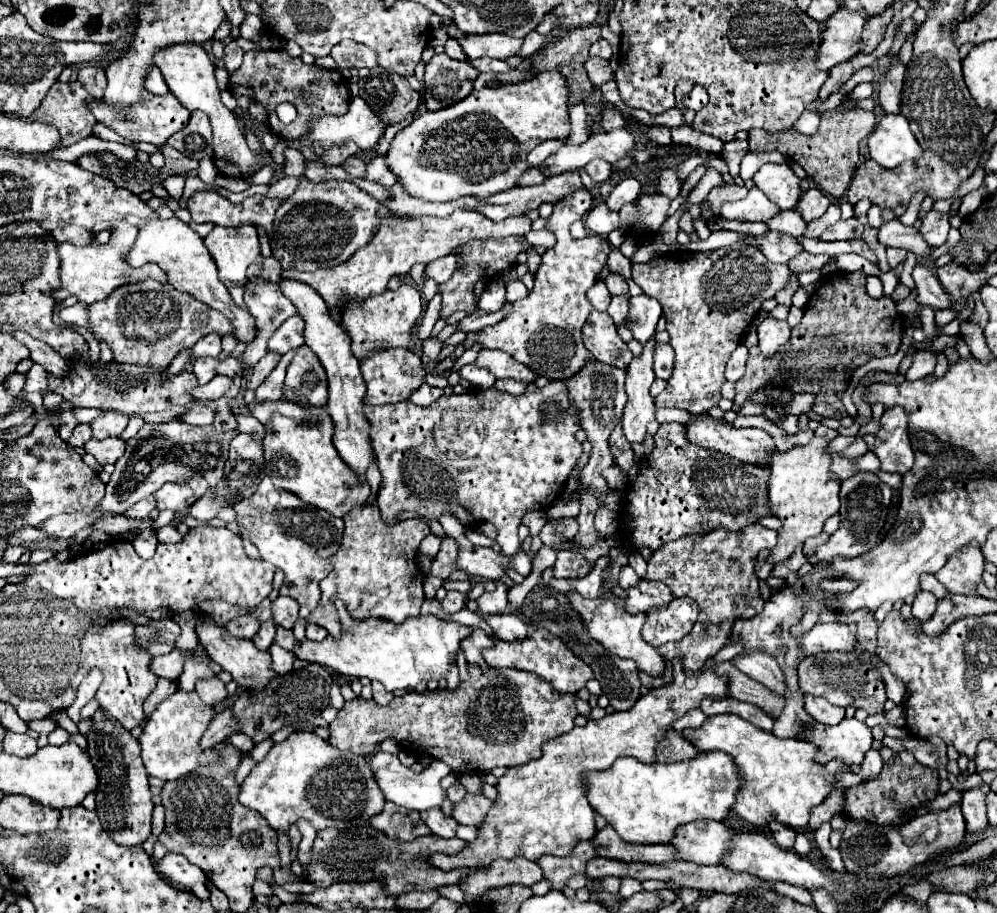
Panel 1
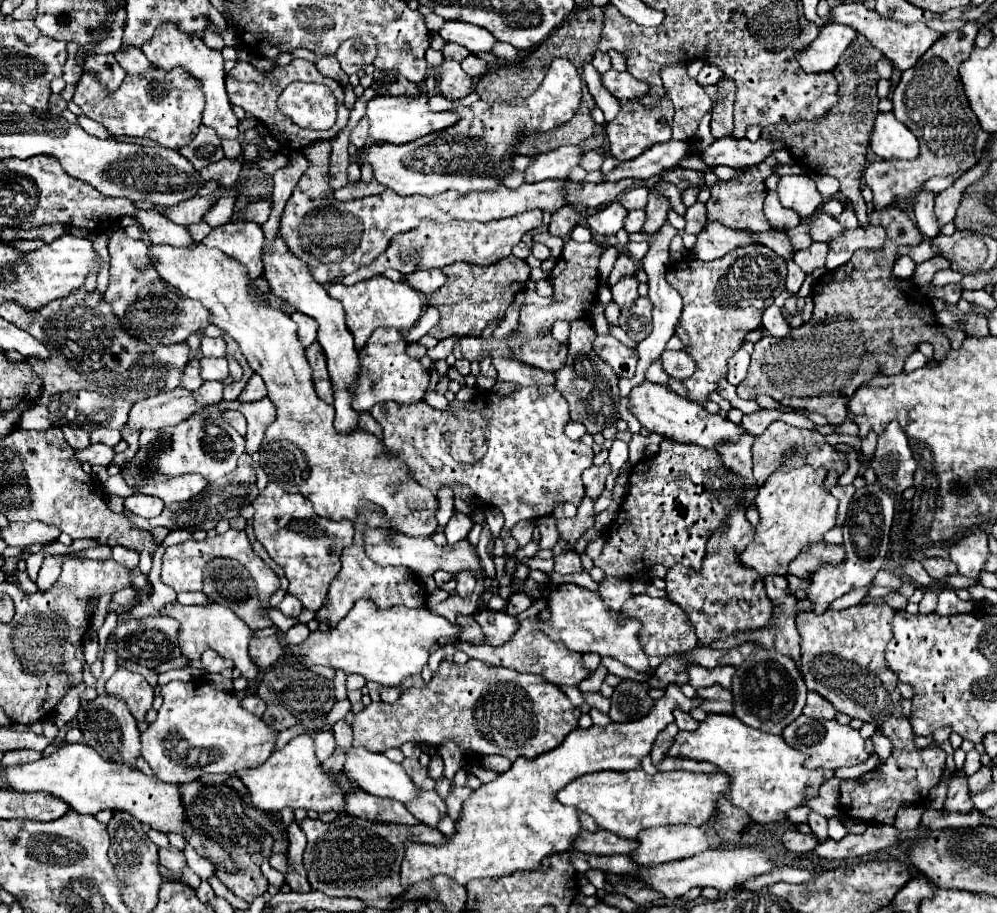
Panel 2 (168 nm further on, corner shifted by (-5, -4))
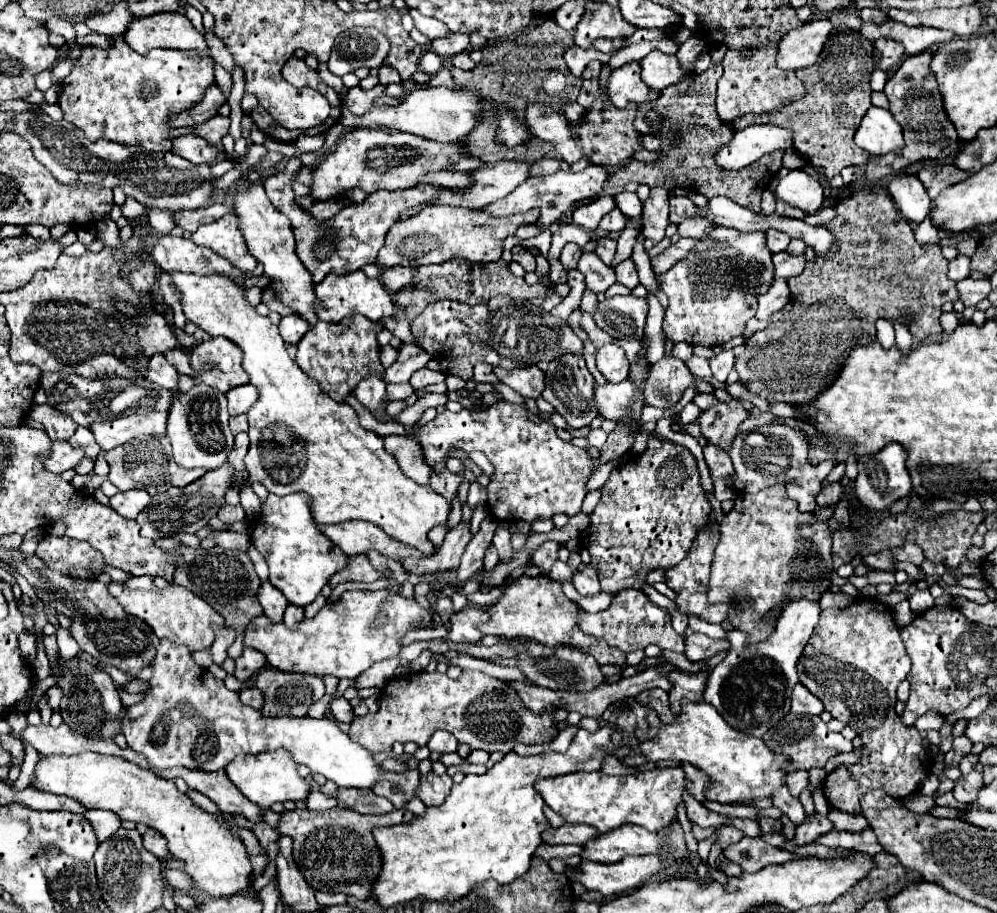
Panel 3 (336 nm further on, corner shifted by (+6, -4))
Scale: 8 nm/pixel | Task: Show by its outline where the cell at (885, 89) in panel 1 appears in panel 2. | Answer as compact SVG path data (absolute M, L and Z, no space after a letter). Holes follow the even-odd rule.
M842 2L842 4L836 4L836 6L832 8L832 14L834 14L834 22L852 26L858 34L864 34L884 56L888 56L888 58L894 62L894 66L896 66L898 70L908 70L910 66L914 66L914 62L918 62L918 58L920 58L934 42L938 42L938 38L944 36L944 32L936 32L936 30L928 28L928 26L922 24L922 22L902 24L902 22L894 22L894 20L890 20L890 18L882 18L876 10L866 8L862 2Z

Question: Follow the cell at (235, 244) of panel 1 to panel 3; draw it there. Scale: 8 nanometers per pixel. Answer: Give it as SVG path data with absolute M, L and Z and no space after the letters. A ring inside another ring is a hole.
M227 214L215 220L213 224L197 228L191 234L191 240L199 246L211 248L213 252L227 258L235 268L243 272L251 272L257 266L255 258L247 254L247 244L239 230L239 220L235 218L235 214Z

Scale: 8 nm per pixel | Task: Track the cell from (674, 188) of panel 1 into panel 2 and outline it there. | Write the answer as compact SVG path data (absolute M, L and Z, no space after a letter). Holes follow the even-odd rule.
M652 192L648 206L646 206L646 226L642 228L642 234L658 232L662 228L662 224L666 222L668 210L670 210L670 202L664 196Z

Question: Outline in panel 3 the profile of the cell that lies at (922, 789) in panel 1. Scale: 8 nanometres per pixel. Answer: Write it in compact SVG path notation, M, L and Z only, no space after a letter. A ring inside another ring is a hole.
M855 600L845 610L827 608L821 612L819 624L805 646L803 656L797 662L799 682L825 704L825 710L833 718L851 724L857 730L857 734L863 738L863 748L865 748L859 764L841 766L825 778L823 794L833 808L849 814L861 814L861 796L867 790L879 788L891 794L893 798L905 798L917 792L921 782L929 774L929 756L927 750L923 748L923 738L919 744L919 732L915 728L903 726L895 714L895 702L897 702L895 690L899 682L905 680L909 668L911 660L899 638L899 628L893 622L889 606L881 604L879 600Z

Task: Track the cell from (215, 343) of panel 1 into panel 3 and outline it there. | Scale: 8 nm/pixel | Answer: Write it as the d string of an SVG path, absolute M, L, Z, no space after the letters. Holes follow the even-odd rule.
M209 338L191 350L191 364L195 366L195 370L199 370L199 366L203 366L203 362L207 360L213 360L213 370L209 372L211 380L201 382L217 388L219 392L227 392L235 386L249 382L245 370L241 368L241 350L227 338ZM223 376L225 380L213 380Z

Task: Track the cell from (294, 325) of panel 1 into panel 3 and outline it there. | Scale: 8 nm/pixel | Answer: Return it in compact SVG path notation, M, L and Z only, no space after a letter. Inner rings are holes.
M289 314L279 322L279 330L287 344L297 344L309 330L309 324L303 318L299 318L297 314Z

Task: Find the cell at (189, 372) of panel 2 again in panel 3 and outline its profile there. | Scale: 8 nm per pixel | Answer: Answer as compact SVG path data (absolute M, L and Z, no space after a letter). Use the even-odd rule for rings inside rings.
M155 354L155 358L151 358L151 366L145 376L167 390L175 390L179 384L179 372L165 360L163 354Z

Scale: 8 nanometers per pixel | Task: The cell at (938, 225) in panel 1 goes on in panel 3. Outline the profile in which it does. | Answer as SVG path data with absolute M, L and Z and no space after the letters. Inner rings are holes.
M901 174L893 178L889 182L889 194L903 218L911 224L919 224L929 214L929 198L917 176Z

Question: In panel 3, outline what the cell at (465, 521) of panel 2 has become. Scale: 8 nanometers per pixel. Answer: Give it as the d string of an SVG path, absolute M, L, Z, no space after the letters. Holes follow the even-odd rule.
M445 470L443 474L433 474L431 476L431 488L441 494L447 502L453 502L453 498L457 496L457 488L461 484L461 476L451 474L449 470Z

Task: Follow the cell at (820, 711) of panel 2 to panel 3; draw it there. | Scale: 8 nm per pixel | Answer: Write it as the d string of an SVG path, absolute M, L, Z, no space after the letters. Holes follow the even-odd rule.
M797 684L793 690L793 698L791 698L791 712L819 716L823 712L823 702L815 698L803 684Z

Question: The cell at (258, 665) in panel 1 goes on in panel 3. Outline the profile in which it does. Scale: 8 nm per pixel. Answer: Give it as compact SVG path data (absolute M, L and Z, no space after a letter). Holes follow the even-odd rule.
M111 582L109 590L119 600L119 604L127 610L127 614L143 618L159 638L169 640L177 646L183 644L191 652L207 650L215 640L215 634L213 634L215 626L225 628L223 616L219 612L215 612L205 600L201 600L189 590L183 590L181 586L169 586L163 590L129 590L119 582Z

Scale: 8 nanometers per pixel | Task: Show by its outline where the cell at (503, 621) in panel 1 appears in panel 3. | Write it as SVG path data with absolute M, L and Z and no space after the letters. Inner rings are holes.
M467 606L451 616L451 630L447 634L449 642L479 642L483 638L479 626L487 622L489 614L485 608Z

